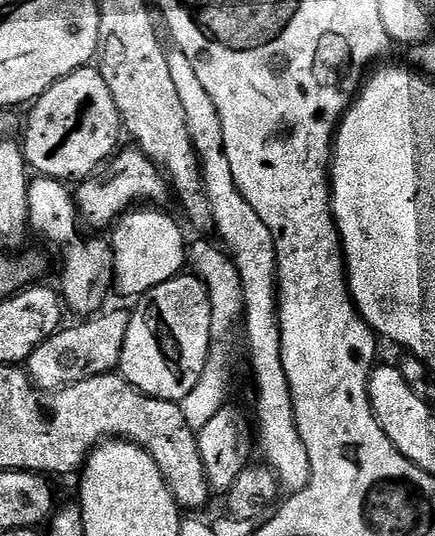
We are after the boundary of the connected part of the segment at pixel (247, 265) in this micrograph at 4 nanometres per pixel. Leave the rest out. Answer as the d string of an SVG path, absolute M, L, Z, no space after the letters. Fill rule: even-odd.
M178 49L168 51L170 73L174 77L174 86L178 89L178 98L182 100L182 110L186 112L186 125L190 129L192 144L196 156L200 158L200 172L204 174L204 192L210 201L212 227L220 234L219 242L223 250L232 259L238 269L238 277L242 281L242 297L244 298L244 318L242 332L248 342L248 359L252 362L252 383L256 386L256 423L254 419L254 443L258 448L263 462L274 472L280 482L281 492L285 496L306 489L310 481L310 453L306 453L306 445L302 441L302 433L298 433L298 425L294 417L294 401L290 393L290 381L286 381L286 369L282 369L282 333L280 332L280 308L278 306L278 288L276 285L276 243L272 239L270 229L262 225L262 217L250 209L250 201L242 197L238 185L234 185L234 173L230 173L230 161L226 161L224 142L222 141L222 121L214 109L214 101L210 101L210 93L202 89L198 76L186 61L186 57Z

